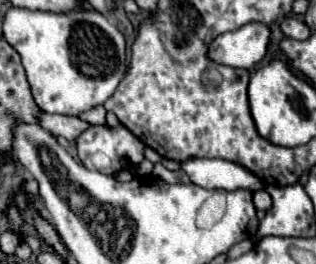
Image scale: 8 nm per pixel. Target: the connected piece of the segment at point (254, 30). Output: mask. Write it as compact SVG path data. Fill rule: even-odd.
M252 22L238 30L216 36L208 46L206 56L216 64L232 68L252 68L256 62L264 58L268 38L270 38L268 26Z

